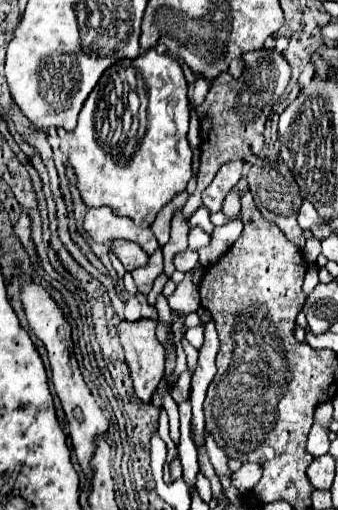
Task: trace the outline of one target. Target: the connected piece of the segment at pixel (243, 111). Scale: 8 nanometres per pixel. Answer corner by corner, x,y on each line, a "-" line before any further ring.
258,49
244,53
242,77
234,79
230,73
220,73
212,83
206,99
200,105
192,105
200,121
200,171
198,187
184,205
184,217
188,219
202,205
202,191
212,183
212,177
228,161
244,161
250,155
258,155
264,149
264,127
272,115
272,107
282,99
284,89
290,83
290,65
276,49

